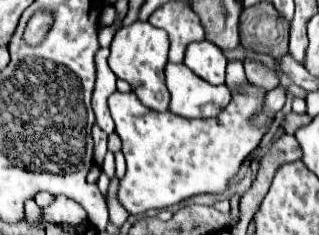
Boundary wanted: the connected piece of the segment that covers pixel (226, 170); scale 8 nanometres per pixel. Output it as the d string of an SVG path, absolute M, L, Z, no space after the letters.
M247 86L245 94L233 94L231 104L221 116L209 120L187 120L173 112L149 110L129 92L109 96L109 110L115 120L115 132L123 140L127 172L119 182L117 200L129 214L145 214L149 210L169 208L195 194L221 194L235 176L241 162L257 148L267 130L249 124L249 118L259 112L265 90Z

